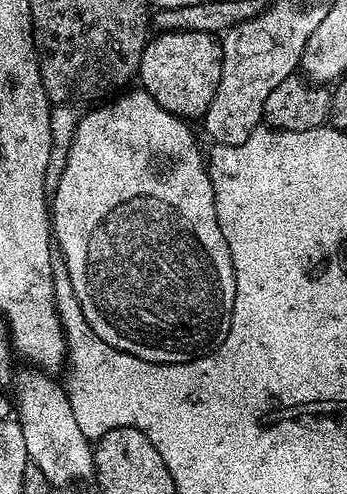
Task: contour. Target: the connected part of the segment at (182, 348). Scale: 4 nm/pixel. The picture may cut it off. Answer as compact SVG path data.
M137 91L130 97L130 101L110 101L105 102L106 109L94 109L90 113L90 117L86 117L82 121L82 125L78 125L74 129L74 138L70 141L70 150L66 153L66 166L62 169L62 174L58 177L58 187L52 191L52 237L56 242L56 249L66 256L65 276L69 277L72 283L72 291L76 295L76 299L82 308L84 319L90 325L90 330L96 331L98 339L111 349L119 349L125 353L131 354L147 363L178 363L183 359L193 359L199 355L205 354L207 351L213 350L219 344L220 338L225 334L230 320L230 312L234 309L234 268L232 267L232 259L228 251L228 243L224 239L224 235L218 226L216 219L216 211L214 210L214 192L212 191L212 183L210 182L210 174L208 172L208 161L198 150L198 141L194 138L194 133L189 129L187 122L183 118L172 115L168 111L164 111L164 107L160 107L160 103L156 103L156 99L152 99L152 95L148 95L145 91Z

